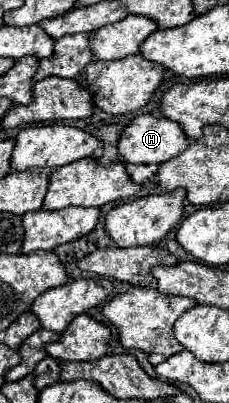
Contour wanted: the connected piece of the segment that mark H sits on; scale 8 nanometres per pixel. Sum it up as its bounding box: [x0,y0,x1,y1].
[117,115,189,163]

